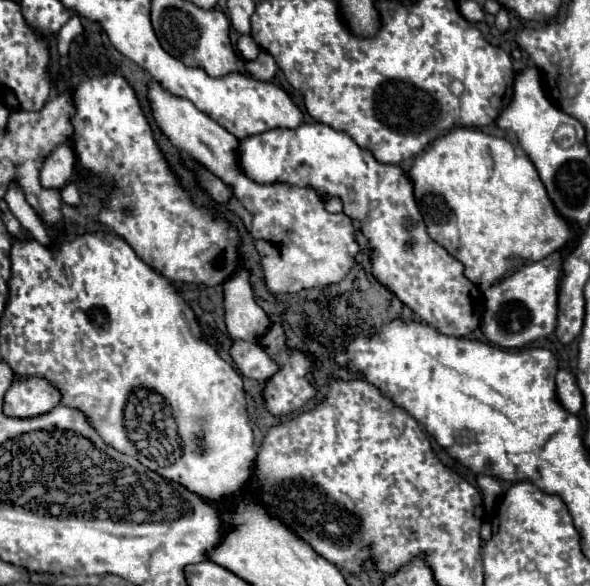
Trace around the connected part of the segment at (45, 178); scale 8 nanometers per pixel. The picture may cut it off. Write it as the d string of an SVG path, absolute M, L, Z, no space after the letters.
M58 144L44 160L40 182L44 188L62 188L74 170L74 150L68 144Z

